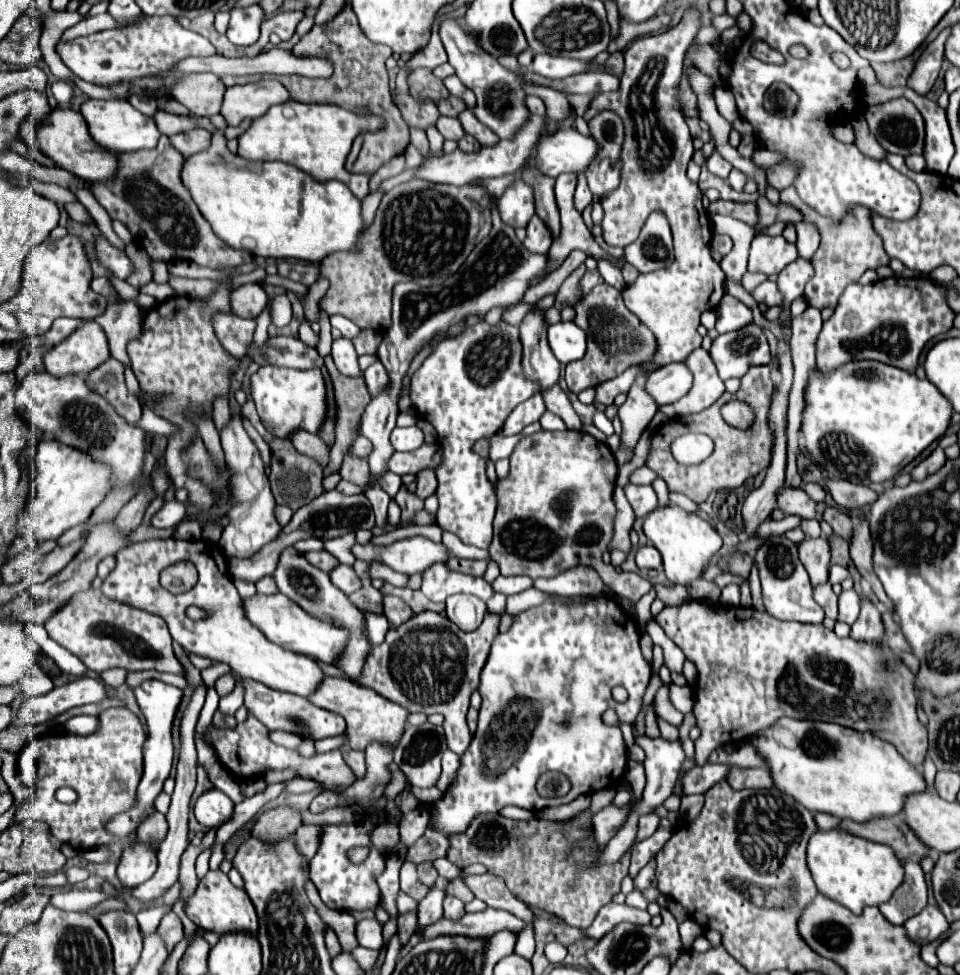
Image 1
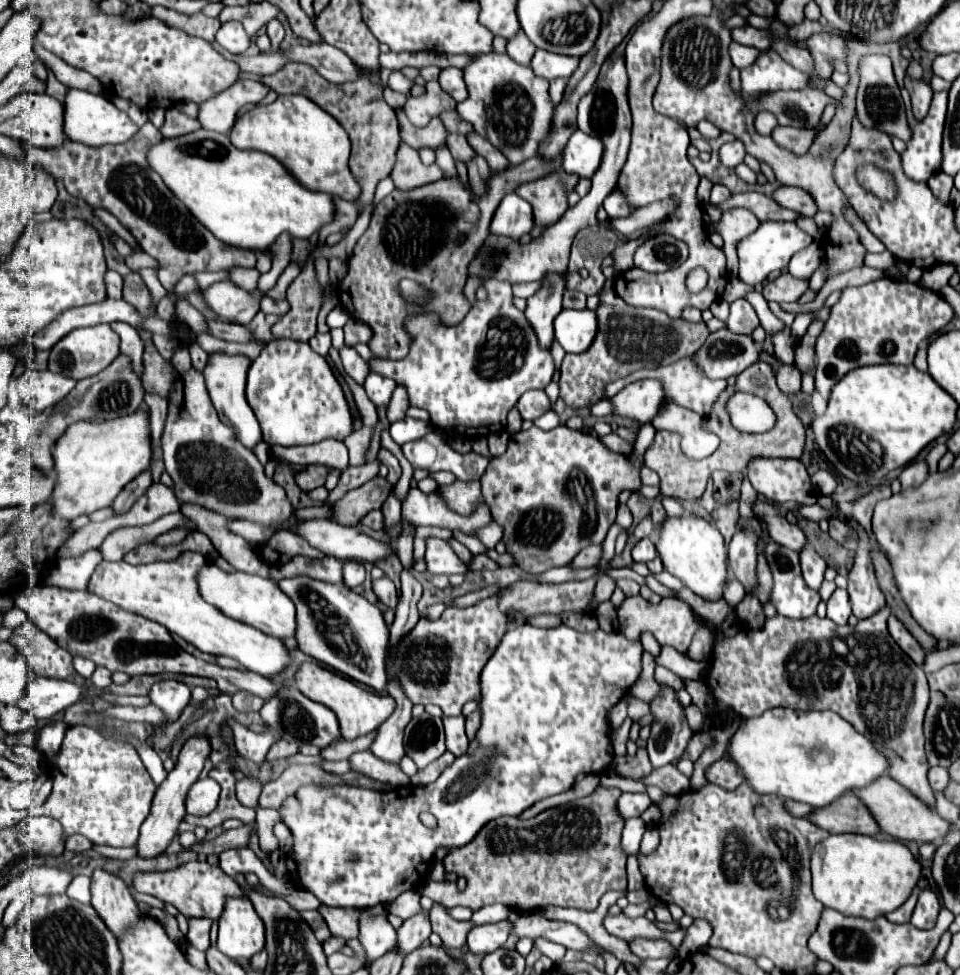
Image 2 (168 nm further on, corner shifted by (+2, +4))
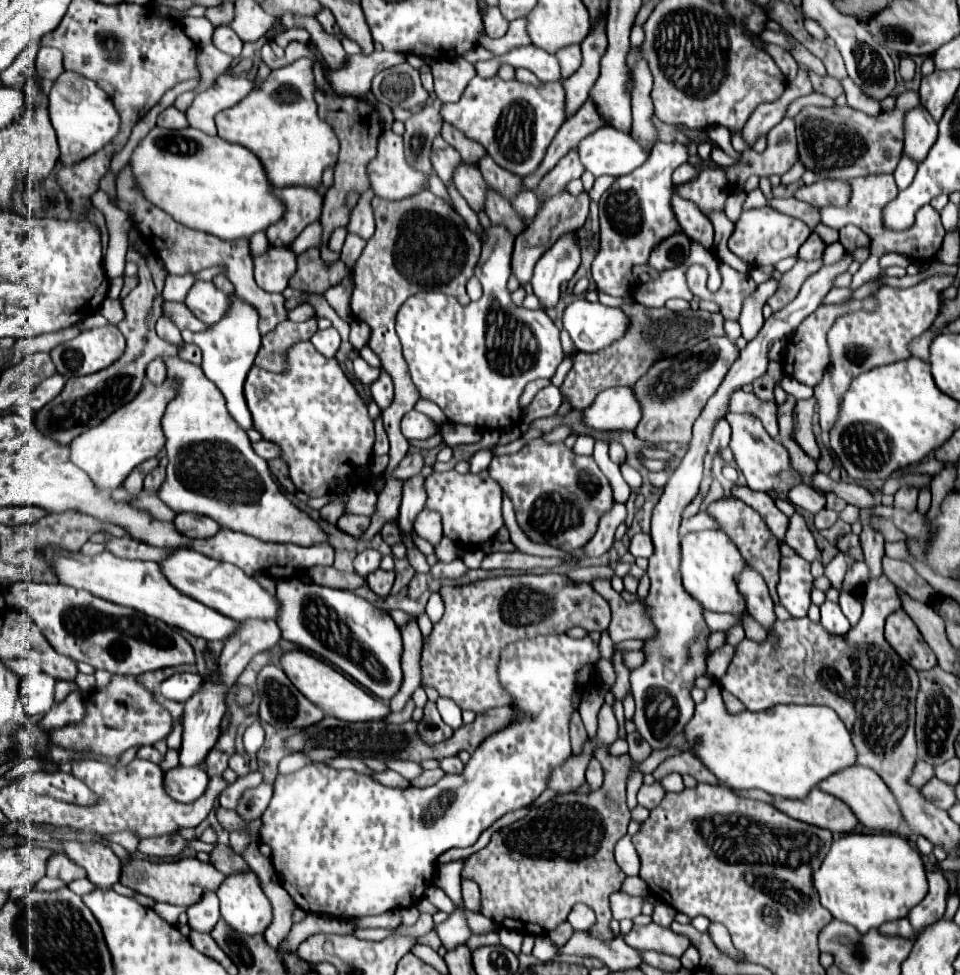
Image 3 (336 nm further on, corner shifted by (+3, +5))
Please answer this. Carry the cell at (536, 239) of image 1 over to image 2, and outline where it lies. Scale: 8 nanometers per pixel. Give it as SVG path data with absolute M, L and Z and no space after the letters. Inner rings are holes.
M551 172L539 180L521 184L515 192L525 198L533 206L535 224L549 226L563 216L563 212L569 208L567 194L575 190L579 182L579 176L569 172Z

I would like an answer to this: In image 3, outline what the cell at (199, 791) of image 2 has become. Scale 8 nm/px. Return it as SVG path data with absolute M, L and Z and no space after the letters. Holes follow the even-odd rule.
M176 767L164 773L164 789L178 803L194 803L208 787L208 775L200 767Z

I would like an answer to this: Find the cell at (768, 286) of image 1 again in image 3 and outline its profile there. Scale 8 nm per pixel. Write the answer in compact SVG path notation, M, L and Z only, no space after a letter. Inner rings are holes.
M798 259L798 263L796 263L790 271L782 273L782 277L780 277L780 281L778 281L778 291L768 299L768 305L770 305L774 311L782 309L786 303L790 303L790 301L798 295L802 283L804 283L812 273L816 273L820 267L822 267L822 261L820 261L820 259L816 259L816 261L800 261L800 259Z

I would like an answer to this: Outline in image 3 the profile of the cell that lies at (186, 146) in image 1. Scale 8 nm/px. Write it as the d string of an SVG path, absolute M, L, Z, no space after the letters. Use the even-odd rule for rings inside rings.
M168 107L166 111L162 111L158 115L158 127L166 127L166 129L184 129L188 127L188 119L182 111L178 111L176 107Z

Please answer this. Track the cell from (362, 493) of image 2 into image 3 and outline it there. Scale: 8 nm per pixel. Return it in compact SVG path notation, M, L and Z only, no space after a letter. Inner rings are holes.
M418 453L406 455L402 459L402 463L392 471L392 477L394 479L400 479L400 481L406 481L406 479L414 477L416 473L420 473L420 469L422 469L422 457Z

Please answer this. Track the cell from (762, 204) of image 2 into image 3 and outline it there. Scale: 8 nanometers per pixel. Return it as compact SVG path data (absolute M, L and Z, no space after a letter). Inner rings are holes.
M790 197L790 199L768 199L768 207L774 207L776 211L782 211L784 215L790 215L790 217L804 221L810 229L820 223L818 209L804 203L804 201L798 201L794 197Z

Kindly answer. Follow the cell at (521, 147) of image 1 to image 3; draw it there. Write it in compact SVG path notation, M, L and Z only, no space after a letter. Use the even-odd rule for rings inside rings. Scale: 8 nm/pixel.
M390 129L382 135L378 155L370 161L368 173L374 193L390 201L416 195L428 185L428 179L406 163L402 137L394 135Z

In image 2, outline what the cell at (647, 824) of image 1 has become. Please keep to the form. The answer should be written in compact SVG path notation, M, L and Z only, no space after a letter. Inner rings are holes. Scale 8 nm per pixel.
M629 818L625 822L623 838L621 838L621 848L623 848L623 852L627 856L639 852L639 844L641 844L643 832L645 832L645 822L641 818Z

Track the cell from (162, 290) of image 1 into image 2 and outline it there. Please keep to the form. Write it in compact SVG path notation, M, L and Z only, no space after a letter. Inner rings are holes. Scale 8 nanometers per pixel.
M193 274L183 276L183 278L177 282L177 286L175 286L175 292L177 292L177 294L189 294L189 292L193 292L193 290L199 290L199 284L197 284L197 280L195 280Z

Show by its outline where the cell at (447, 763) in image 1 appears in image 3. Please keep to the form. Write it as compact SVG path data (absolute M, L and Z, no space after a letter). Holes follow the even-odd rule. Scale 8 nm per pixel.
M446 757L446 759L440 759L440 769L444 773L460 773L462 771L462 761L458 757Z

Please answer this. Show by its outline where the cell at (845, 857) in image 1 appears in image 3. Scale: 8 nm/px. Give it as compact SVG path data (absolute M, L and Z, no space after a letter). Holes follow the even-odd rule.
M848 833L834 839L820 869L814 871L814 887L820 903L834 919L850 923L862 933L886 921L906 917L928 891L920 853L894 833Z

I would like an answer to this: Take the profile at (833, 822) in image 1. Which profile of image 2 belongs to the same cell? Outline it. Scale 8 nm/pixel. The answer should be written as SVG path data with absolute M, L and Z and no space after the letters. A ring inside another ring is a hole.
M785 801L784 806L790 814L796 817L805 817L813 811L811 806L795 801Z

